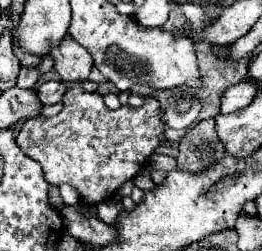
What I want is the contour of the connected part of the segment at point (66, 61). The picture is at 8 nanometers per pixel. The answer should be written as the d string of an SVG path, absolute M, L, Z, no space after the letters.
M68 36L54 52L50 52L54 60L56 72L62 76L64 82L84 82L94 66L90 52L80 46L72 36Z

